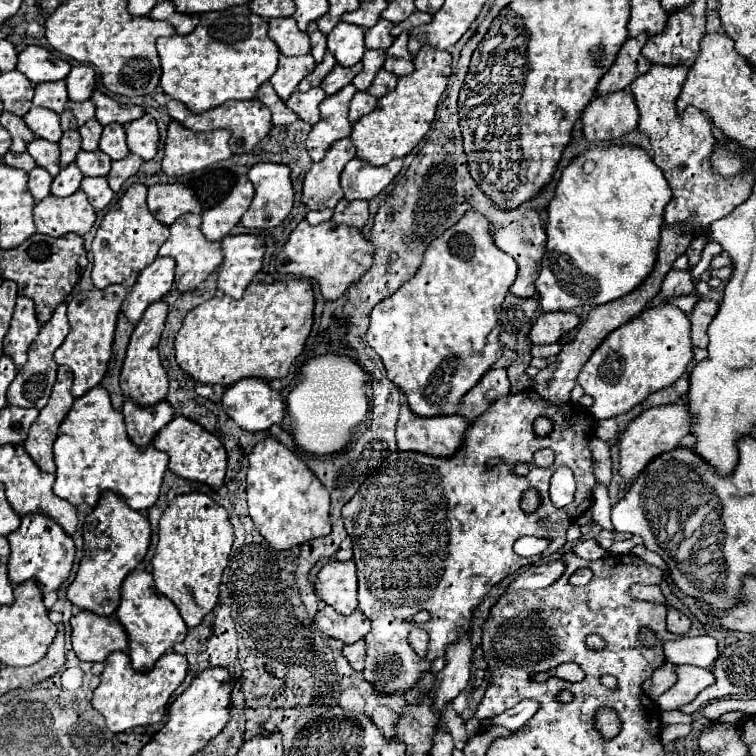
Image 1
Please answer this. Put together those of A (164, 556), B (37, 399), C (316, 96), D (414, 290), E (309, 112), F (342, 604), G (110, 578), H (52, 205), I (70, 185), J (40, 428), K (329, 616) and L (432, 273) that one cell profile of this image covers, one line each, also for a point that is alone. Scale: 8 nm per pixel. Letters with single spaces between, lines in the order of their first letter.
A
B
C E
D L
F
G
H
I
J
K

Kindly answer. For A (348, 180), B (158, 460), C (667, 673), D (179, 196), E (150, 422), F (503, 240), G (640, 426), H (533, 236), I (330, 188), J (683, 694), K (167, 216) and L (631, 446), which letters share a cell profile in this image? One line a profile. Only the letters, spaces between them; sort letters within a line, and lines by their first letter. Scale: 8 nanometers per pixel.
A
B
C
D K
E
F H
G L
I
J

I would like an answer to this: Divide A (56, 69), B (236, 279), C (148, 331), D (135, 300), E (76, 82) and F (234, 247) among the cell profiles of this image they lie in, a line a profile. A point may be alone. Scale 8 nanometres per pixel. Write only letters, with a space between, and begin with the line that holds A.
A
B F
C
D
E

